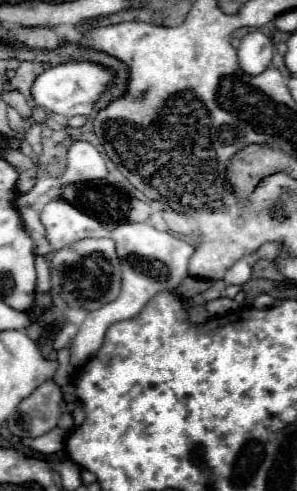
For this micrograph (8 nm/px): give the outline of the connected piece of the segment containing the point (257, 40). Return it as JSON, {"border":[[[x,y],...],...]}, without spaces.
{"border":[[[250,32],[242,38],[240,48],[238,48],[238,60],[240,60],[240,68],[250,74],[256,76],[260,72],[264,72],[270,66],[274,54],[274,42],[272,38],[268,38],[262,32]]]}

